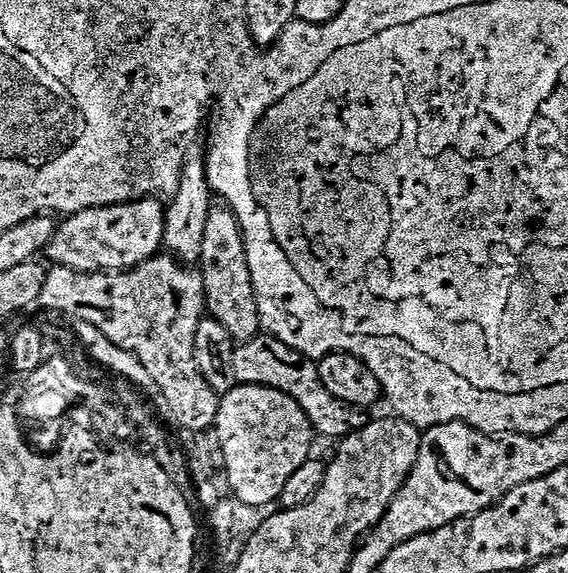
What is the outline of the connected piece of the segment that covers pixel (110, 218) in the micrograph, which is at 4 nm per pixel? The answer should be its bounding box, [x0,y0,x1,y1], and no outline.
[45,196,163,272]

